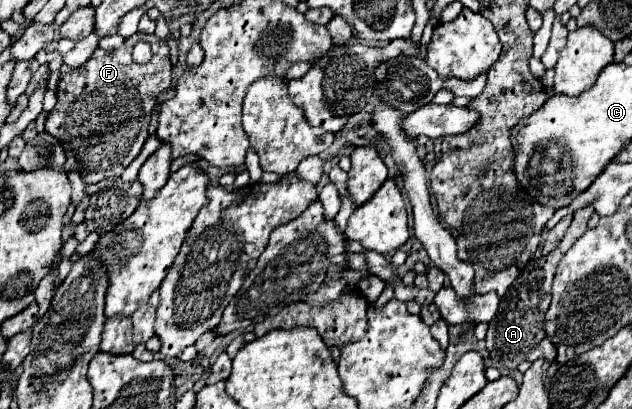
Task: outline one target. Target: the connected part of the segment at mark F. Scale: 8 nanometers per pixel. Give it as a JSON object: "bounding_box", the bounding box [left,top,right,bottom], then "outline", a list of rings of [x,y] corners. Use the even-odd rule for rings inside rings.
{"bounding_box":[46,34,172,184],"outline":[[[134,34],[130,36],[120,48],[106,52],[96,50],[94,56],[82,68],[68,68],[66,64],[60,68],[60,82],[58,82],[58,102],[46,120],[46,132],[56,136],[66,152],[64,170],[78,170],[86,184],[96,184],[110,176],[120,176],[126,166],[140,154],[146,138],[148,138],[148,124],[150,114],[156,104],[156,96],[170,88],[172,84],[172,64],[170,64],[170,48],[164,40],[158,40],[154,34]],[[138,40],[144,40],[152,48],[152,58],[146,64],[136,64],[132,60],[132,48]]]}

